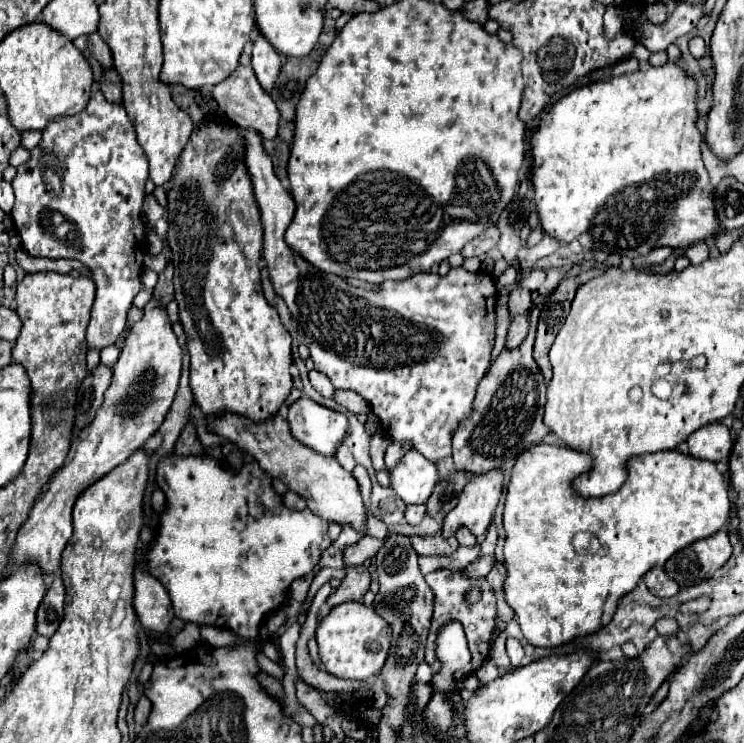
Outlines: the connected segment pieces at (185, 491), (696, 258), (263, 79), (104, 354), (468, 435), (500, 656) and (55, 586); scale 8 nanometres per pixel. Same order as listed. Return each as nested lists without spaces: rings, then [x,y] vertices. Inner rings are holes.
[[[173,454],[173,456],[161,460],[161,464],[157,468],[157,484],[165,492],[167,510],[161,516],[161,528],[159,528],[159,534],[157,534],[157,538],[155,538],[153,546],[151,546],[151,552],[149,552],[149,570],[151,570],[151,574],[155,578],[159,578],[159,582],[169,592],[171,602],[173,602],[173,610],[175,610],[175,616],[181,618],[181,620],[185,620],[185,622],[211,624],[211,626],[215,626],[215,620],[217,620],[217,624],[233,630],[235,634],[239,634],[243,638],[255,638],[257,632],[259,632],[259,624],[267,618],[267,614],[273,612],[273,610],[277,610],[283,604],[283,600],[287,596],[287,590],[289,590],[289,584],[295,578],[309,574],[313,570],[313,566],[319,562],[321,552],[331,544],[331,538],[327,534],[327,520],[321,520],[319,516],[315,516],[307,508],[301,510],[301,512],[295,512],[295,510],[285,508],[281,504],[281,498],[271,488],[271,478],[255,462],[243,466],[239,474],[233,474],[227,468],[223,468],[217,460],[209,458],[209,456],[181,458],[181,456],[175,456]]]
[[[701,242],[701,244],[695,244],[695,246],[687,248],[685,250],[685,256],[691,260],[691,264],[701,264],[701,262],[705,262],[707,252],[709,252],[709,244]]]
[[[261,34],[253,42],[253,62],[251,64],[253,64],[255,76],[261,88],[265,92],[271,92],[281,72],[281,56]]]
[[[115,344],[109,346],[109,348],[103,348],[101,350],[101,364],[107,366],[107,368],[113,368],[117,364],[117,360],[119,360],[119,354],[121,354],[121,350]]]
[[[533,312],[527,338],[517,348],[503,348],[491,364],[485,378],[491,380],[491,388],[481,388],[473,402],[473,416],[457,428],[453,436],[453,460],[457,470],[471,474],[485,474],[501,468],[507,460],[517,458],[523,450],[539,444],[549,432],[543,424],[545,408],[545,382],[541,370],[533,358],[533,342],[539,314]]]
[[[499,632],[496,639],[491,644],[490,660],[497,664],[497,668],[507,667],[510,665],[509,657],[506,653],[506,636],[503,632]]]
[[[55,574],[53,584],[49,586],[47,594],[43,596],[39,610],[37,610],[37,626],[35,632],[39,636],[51,638],[57,632],[57,626],[63,620],[63,604],[65,604],[65,586],[59,574]]]

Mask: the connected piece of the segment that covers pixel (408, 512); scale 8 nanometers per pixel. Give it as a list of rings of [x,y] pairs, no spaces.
[[[409,504],[405,506],[405,512],[403,512],[403,520],[409,522],[411,526],[417,526],[425,516],[425,506],[419,506],[419,504]]]

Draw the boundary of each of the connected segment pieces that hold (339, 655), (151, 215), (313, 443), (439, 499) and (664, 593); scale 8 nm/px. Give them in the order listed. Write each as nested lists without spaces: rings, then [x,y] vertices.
[[[345,602],[335,606],[319,622],[315,638],[319,644],[319,658],[323,668],[329,674],[337,678],[347,678],[347,680],[367,680],[371,676],[377,676],[391,648],[389,624],[363,602]]]
[[[147,194],[147,196],[145,196],[145,202],[143,202],[143,214],[145,214],[149,226],[155,226],[155,222],[161,218],[163,208],[157,204],[157,200],[155,200],[153,194]]]
[[[305,396],[289,406],[289,426],[293,436],[321,456],[333,458],[343,444],[349,422],[347,416],[321,406]]]
[[[455,472],[447,480],[441,480],[437,484],[437,488],[433,490],[429,504],[425,504],[427,514],[433,518],[433,516],[445,514],[449,508],[453,508],[453,504],[457,504],[457,496],[461,494],[465,484],[467,484],[467,472]]]
[[[653,568],[645,574],[645,584],[649,588],[649,592],[653,592],[655,596],[661,598],[669,598],[675,596],[679,592],[679,586],[675,580],[669,580],[669,576],[665,574],[663,568]]]

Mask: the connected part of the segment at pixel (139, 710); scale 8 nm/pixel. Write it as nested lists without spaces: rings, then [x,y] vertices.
[[[141,696],[137,702],[137,708],[135,708],[135,722],[139,726],[143,726],[145,720],[149,718],[149,714],[151,714],[151,702],[145,696]]]

